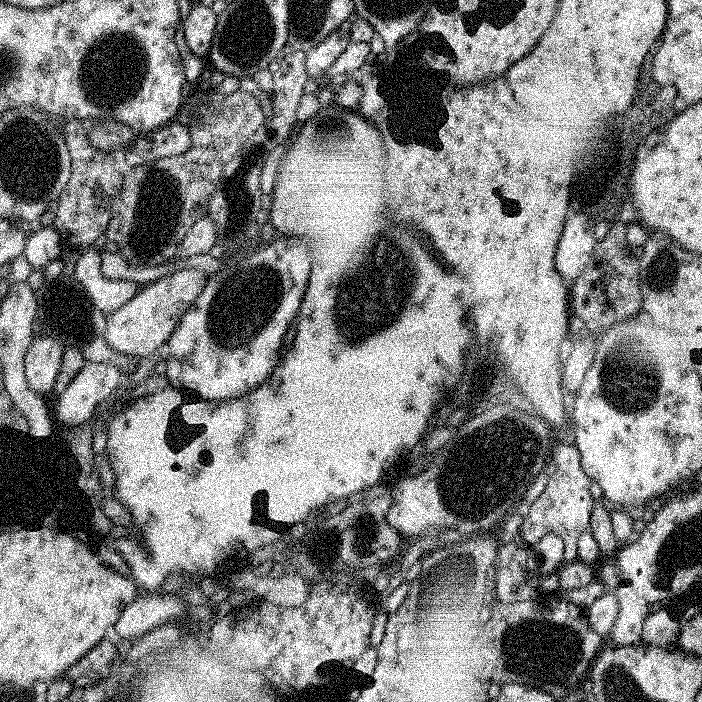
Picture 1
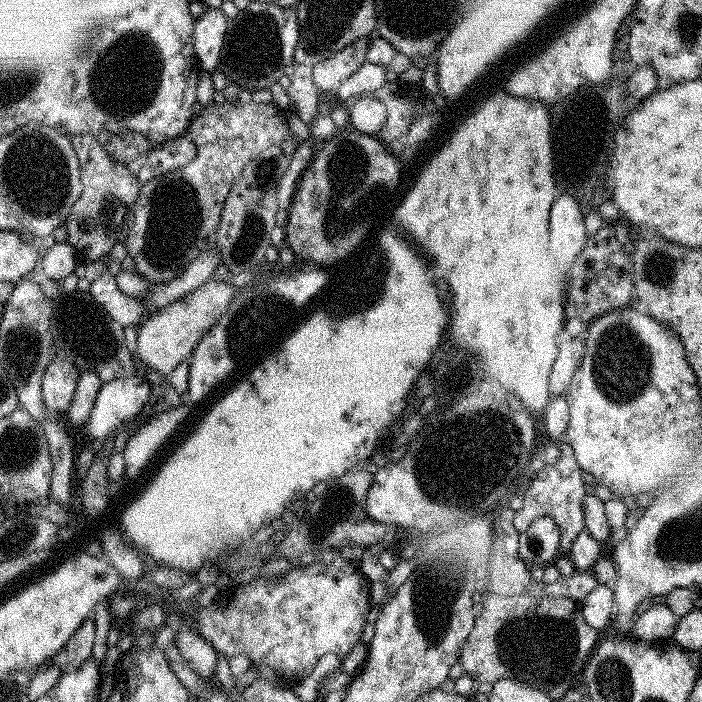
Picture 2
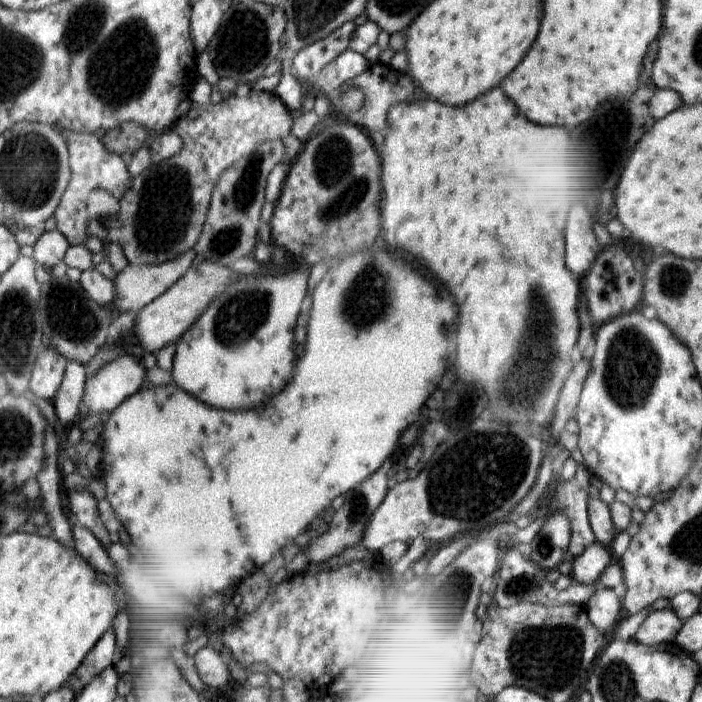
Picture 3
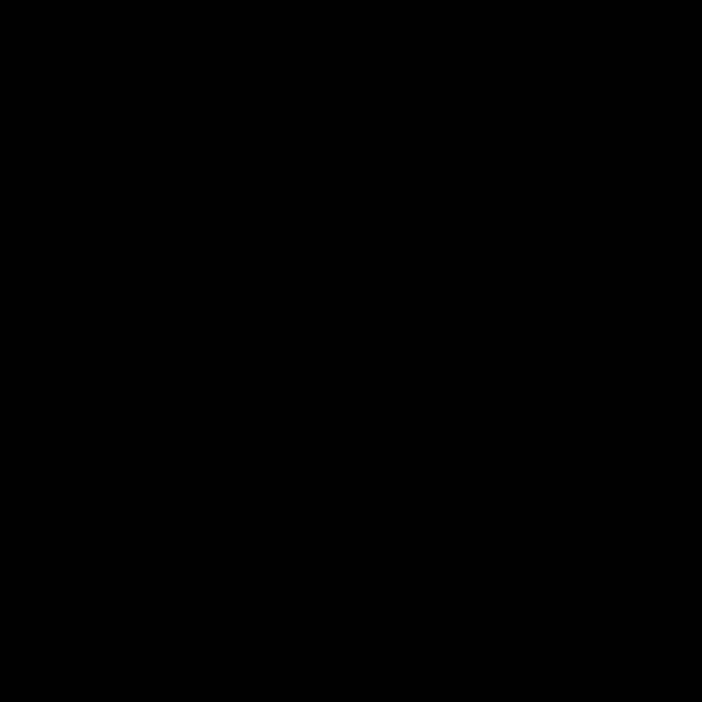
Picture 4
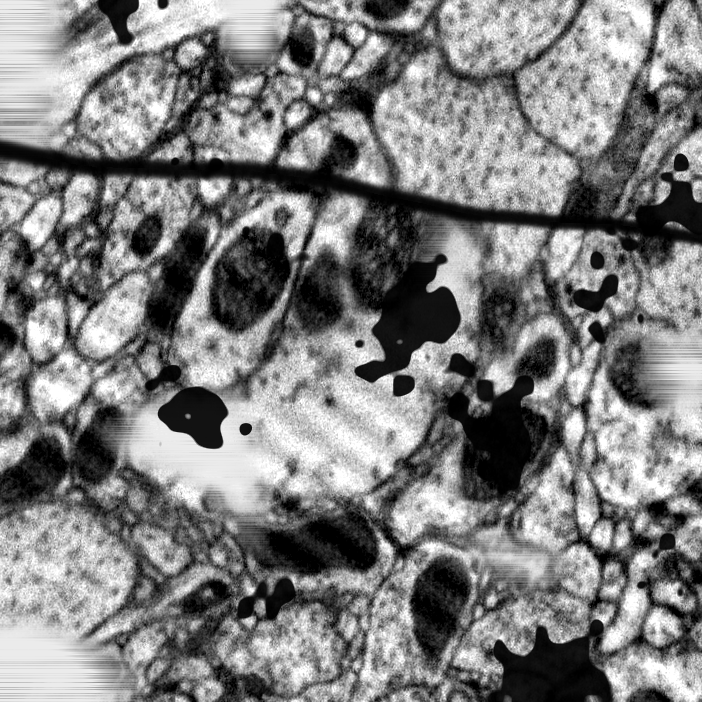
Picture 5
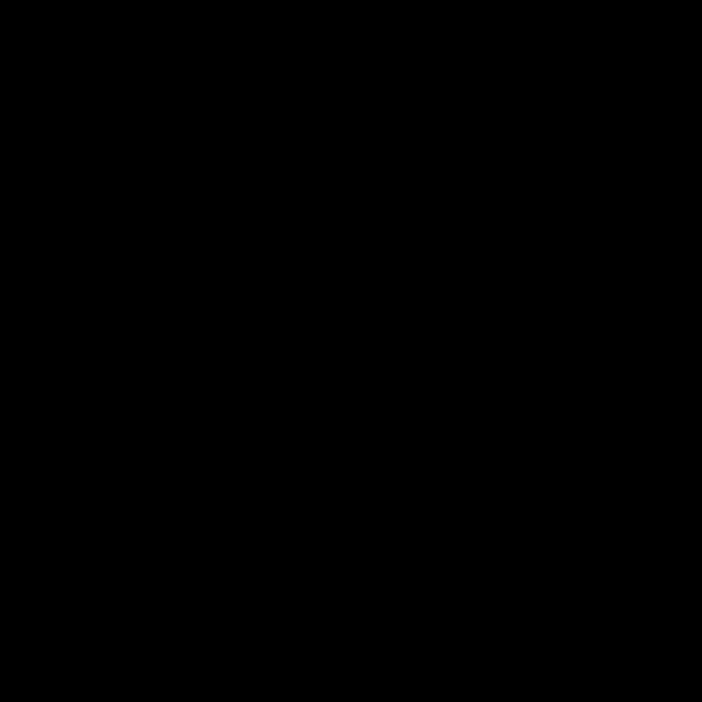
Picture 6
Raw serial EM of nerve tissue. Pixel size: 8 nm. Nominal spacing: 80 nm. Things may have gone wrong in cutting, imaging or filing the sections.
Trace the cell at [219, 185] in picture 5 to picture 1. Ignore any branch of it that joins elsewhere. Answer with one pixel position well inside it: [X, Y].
[201, 237]

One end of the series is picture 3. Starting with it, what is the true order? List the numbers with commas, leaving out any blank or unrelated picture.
3, 2, 1, 5

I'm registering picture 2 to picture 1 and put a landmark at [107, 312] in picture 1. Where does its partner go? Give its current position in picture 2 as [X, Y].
[123, 328]

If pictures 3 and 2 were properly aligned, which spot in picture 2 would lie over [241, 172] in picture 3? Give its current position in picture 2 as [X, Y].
[253, 184]

